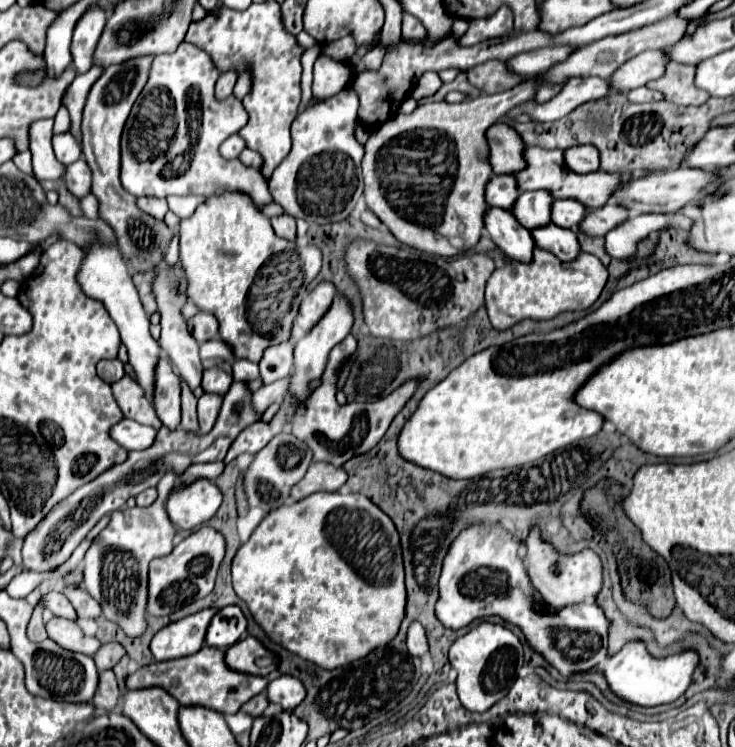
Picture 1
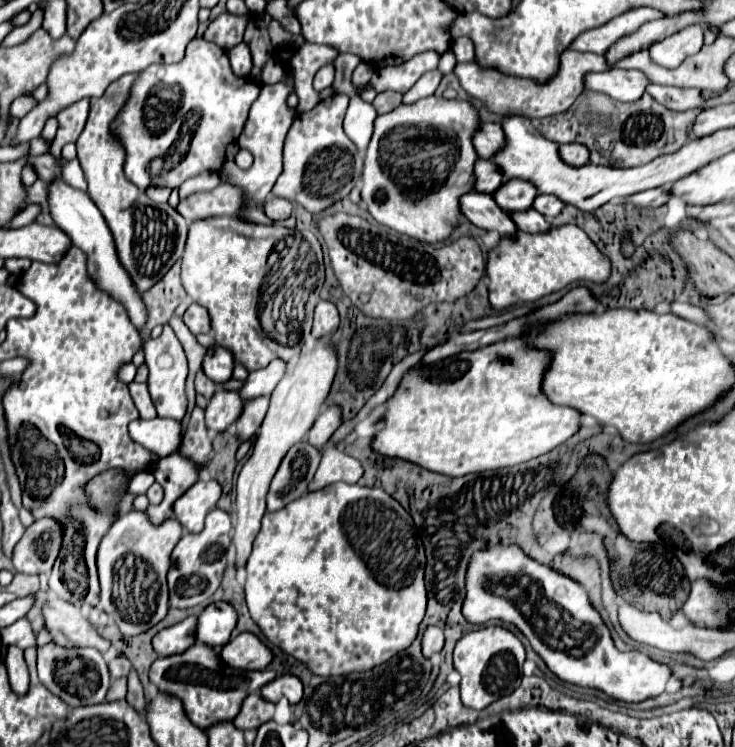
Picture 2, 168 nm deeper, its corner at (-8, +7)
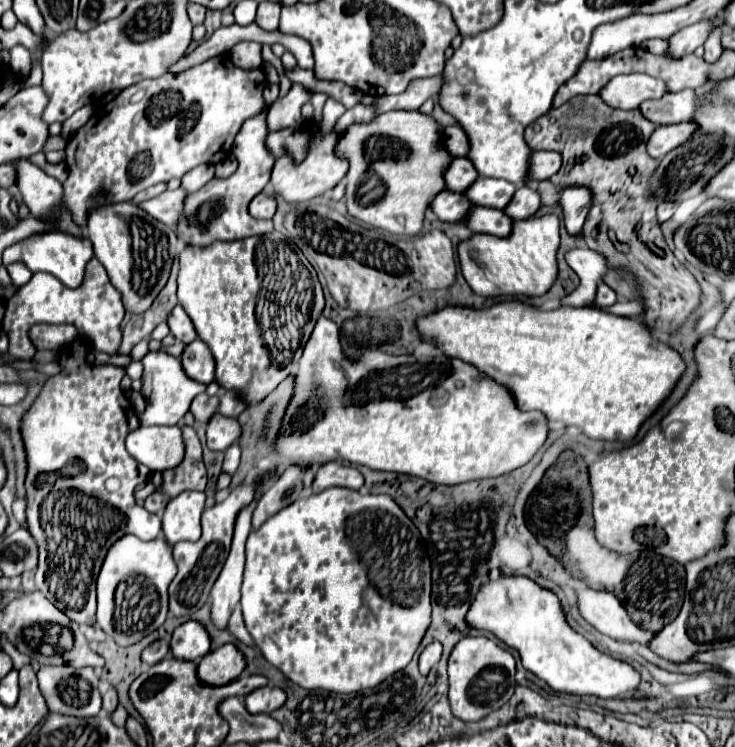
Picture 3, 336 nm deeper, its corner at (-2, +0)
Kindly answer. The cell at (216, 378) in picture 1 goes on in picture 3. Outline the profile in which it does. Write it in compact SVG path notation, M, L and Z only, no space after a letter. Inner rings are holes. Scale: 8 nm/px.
M197 339L185 347L181 361L183 361L185 373L193 381L209 385L215 379L215 359L209 353L209 347L201 339Z

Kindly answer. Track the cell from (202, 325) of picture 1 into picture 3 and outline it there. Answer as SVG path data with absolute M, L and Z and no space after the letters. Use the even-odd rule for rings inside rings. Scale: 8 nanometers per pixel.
M177 305L173 309L173 313L167 317L169 329L175 335L175 339L183 341L183 343L193 343L197 339L197 331L193 327L193 321L189 319L189 315L183 311L181 305Z

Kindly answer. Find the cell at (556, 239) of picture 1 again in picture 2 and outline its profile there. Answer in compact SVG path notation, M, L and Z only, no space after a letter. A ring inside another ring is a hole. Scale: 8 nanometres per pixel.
M533 208L531 210L523 210L523 214L511 214L511 218L515 218L515 226L519 226L521 232L543 232L543 230L549 230L549 224L545 222L545 218L541 214L537 214Z

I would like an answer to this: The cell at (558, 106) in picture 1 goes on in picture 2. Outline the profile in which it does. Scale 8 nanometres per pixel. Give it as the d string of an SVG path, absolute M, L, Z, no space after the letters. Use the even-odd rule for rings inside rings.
M605 70L587 74L585 88L603 92L619 102L631 102L639 100L649 84L649 78L639 70Z

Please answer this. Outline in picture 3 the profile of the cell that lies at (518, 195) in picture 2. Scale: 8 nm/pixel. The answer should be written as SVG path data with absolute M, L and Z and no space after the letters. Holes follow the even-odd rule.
M479 177L473 183L473 189L469 189L469 193L465 193L465 195L469 197L469 201L473 201L473 205L491 207L491 209L505 209L509 205L509 201L513 199L515 191L517 191L517 187L509 185L509 181Z

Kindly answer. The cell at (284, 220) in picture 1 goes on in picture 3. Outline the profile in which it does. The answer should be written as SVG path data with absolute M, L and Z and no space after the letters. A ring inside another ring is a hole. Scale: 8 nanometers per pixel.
M259 193L251 205L249 205L249 213L255 217L255 219L273 219L275 215L275 209L277 209L277 203L273 197L265 195L265 193Z

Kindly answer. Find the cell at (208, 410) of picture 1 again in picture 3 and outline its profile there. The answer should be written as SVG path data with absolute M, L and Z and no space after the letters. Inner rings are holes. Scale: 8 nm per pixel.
M215 413L207 423L207 447L211 451L225 451L241 435L241 425L237 419Z

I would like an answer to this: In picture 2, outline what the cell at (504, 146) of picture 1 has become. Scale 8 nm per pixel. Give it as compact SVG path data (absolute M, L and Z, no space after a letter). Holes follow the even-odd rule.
M481 124L479 130L473 134L473 146L479 158L489 160L499 148L503 148L503 130L501 126L495 124Z

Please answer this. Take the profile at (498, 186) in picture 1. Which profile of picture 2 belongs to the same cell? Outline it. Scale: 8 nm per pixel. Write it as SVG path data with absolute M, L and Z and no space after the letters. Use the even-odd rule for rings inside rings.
M479 158L475 162L475 192L493 194L503 184L503 176L499 168L491 160Z

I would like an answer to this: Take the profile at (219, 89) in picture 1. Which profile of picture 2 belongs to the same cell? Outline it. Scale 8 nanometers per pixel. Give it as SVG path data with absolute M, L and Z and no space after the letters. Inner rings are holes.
M241 42L239 46L233 46L229 50L229 60L233 66L233 72L237 76L249 76L251 68L253 68L253 60L251 60L251 52L249 46L245 42Z

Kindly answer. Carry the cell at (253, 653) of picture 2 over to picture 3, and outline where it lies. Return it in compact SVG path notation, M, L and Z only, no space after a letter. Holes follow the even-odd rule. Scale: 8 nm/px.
M229 643L207 653L199 661L197 673L209 685L225 685L229 681L235 681L245 671L245 667L247 667L245 655L237 649L237 645Z

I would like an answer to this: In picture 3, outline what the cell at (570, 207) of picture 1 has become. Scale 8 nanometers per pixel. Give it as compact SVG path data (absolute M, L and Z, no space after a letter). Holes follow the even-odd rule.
M521 187L517 189L513 201L509 203L509 209L505 209L505 213L509 213L509 217L513 217L515 221L519 219L529 219L533 217L541 207L539 201L539 193L533 187Z

